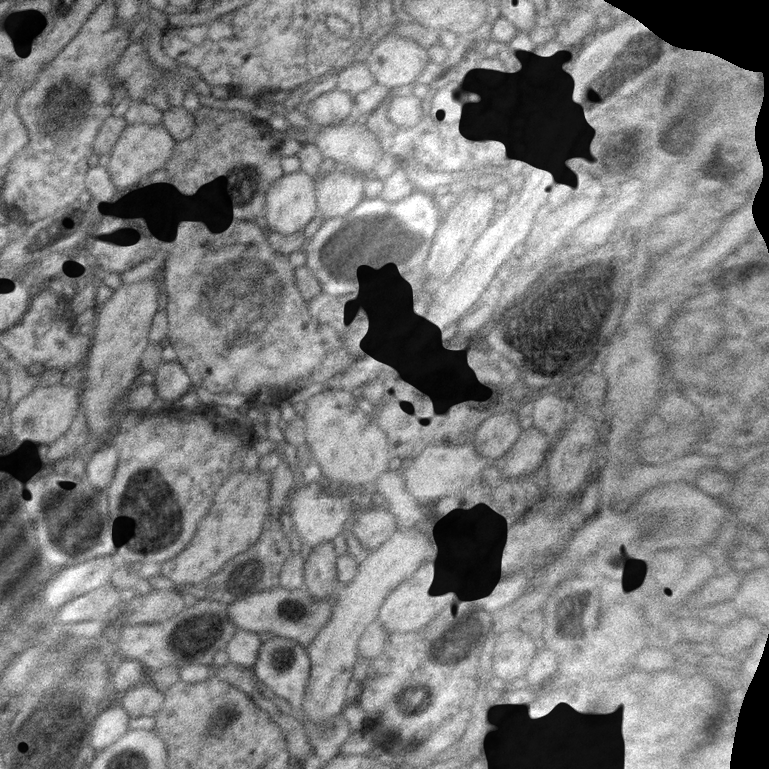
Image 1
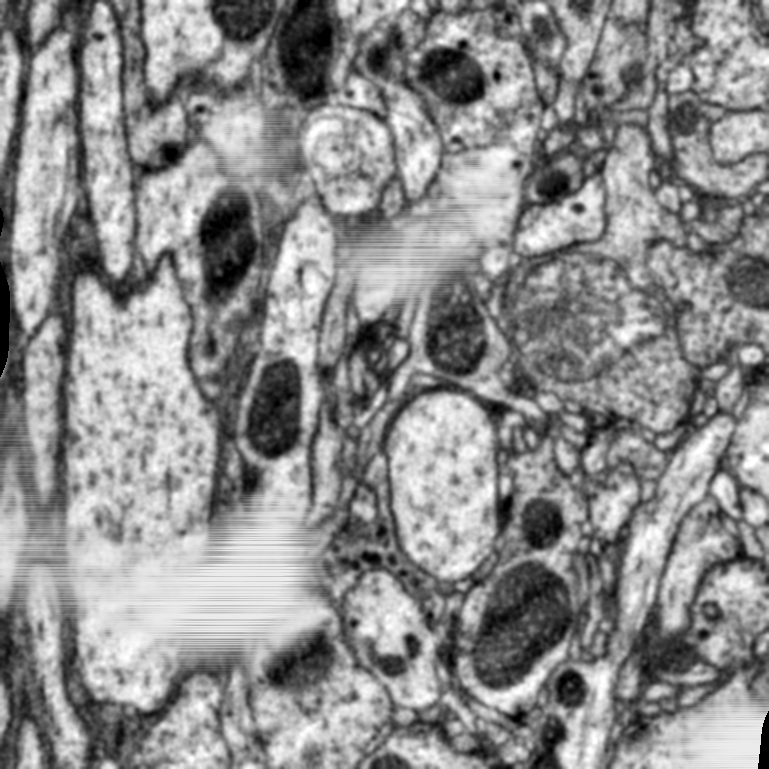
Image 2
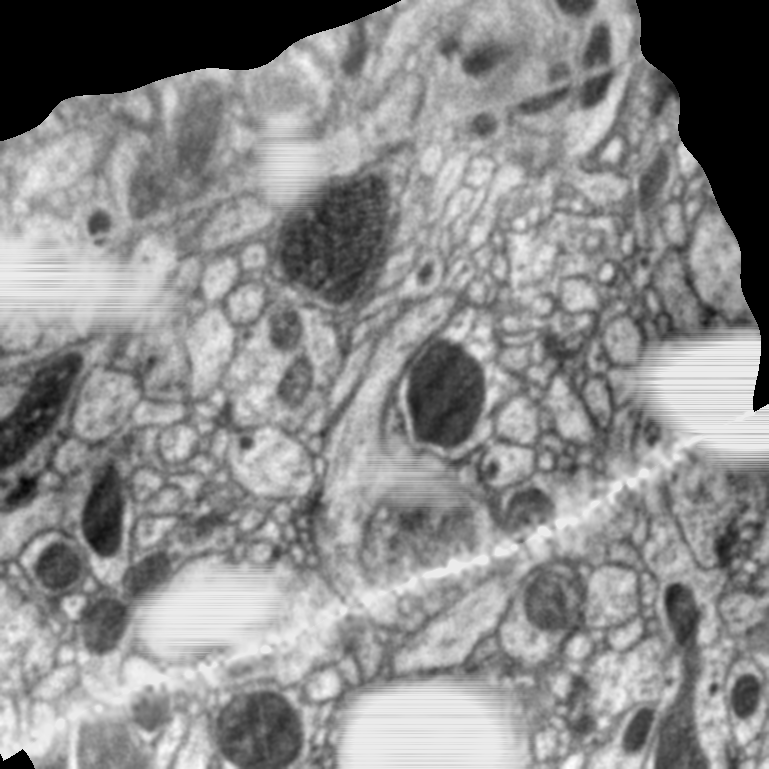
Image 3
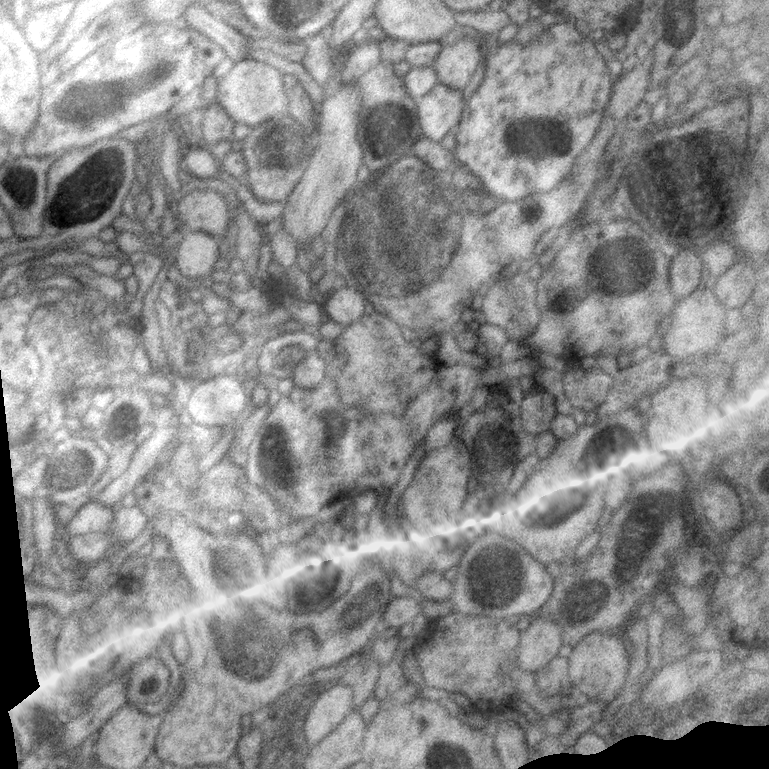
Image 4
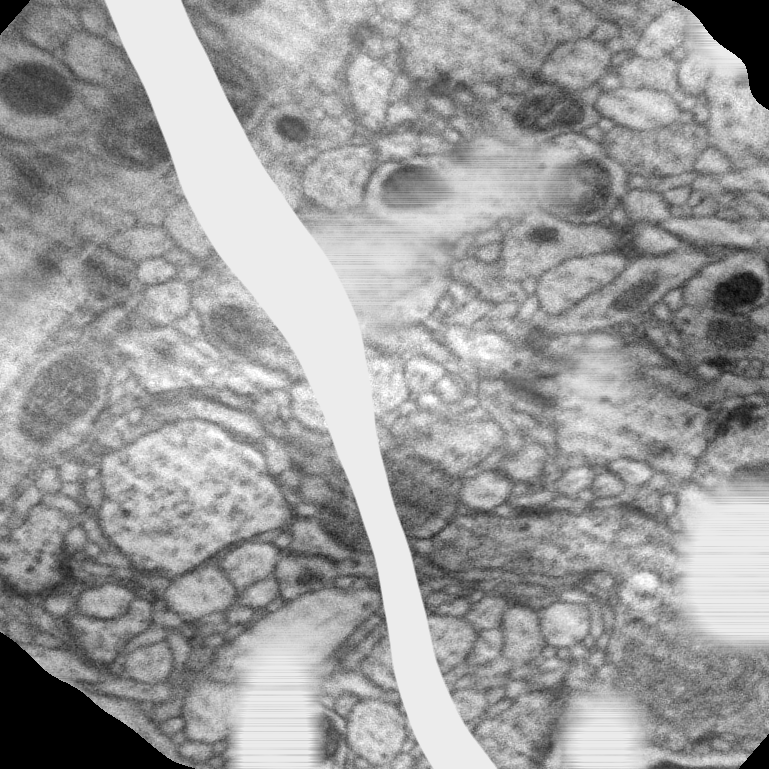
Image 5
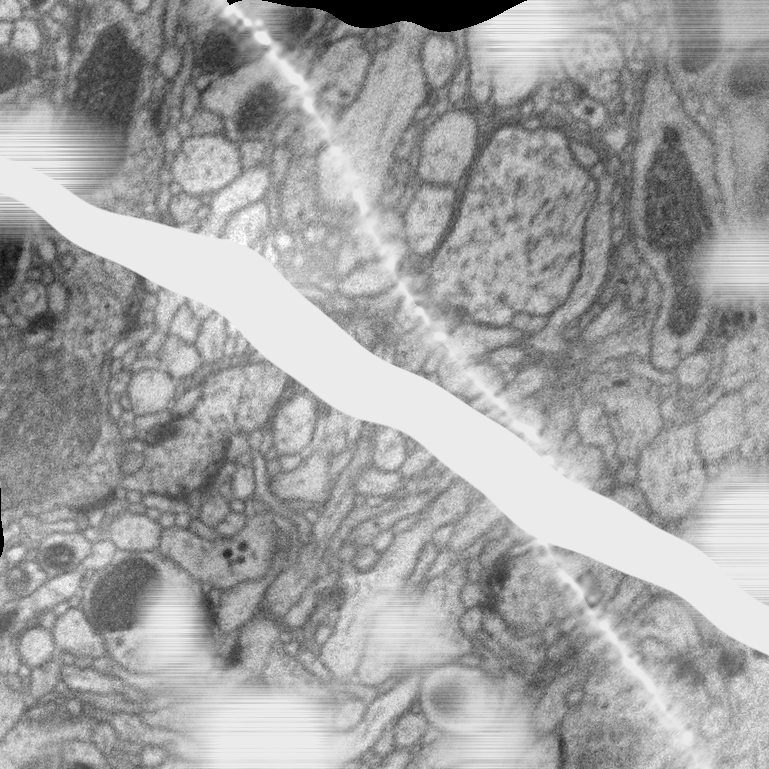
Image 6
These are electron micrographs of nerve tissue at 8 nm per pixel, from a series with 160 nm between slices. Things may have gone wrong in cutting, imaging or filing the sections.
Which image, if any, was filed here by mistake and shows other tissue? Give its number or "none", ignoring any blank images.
2

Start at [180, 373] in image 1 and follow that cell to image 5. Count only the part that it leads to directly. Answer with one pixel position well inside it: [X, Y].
[489, 490]

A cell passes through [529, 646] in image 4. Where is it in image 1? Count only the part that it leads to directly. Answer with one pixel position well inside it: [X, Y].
[331, 655]

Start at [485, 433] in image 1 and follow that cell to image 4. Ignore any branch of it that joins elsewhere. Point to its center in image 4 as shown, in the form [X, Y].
[684, 270]

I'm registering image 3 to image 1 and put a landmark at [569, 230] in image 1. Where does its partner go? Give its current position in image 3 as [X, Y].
[428, 204]

